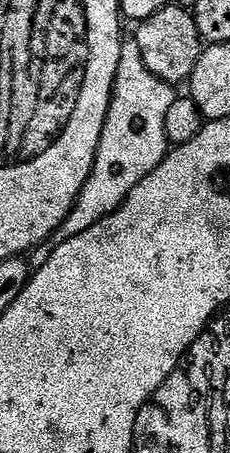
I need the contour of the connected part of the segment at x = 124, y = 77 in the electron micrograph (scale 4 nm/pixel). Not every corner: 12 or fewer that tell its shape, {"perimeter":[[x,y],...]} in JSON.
{"perimeter":[[124,41],[94,167],[59,239],[166,158],[175,87]]}

